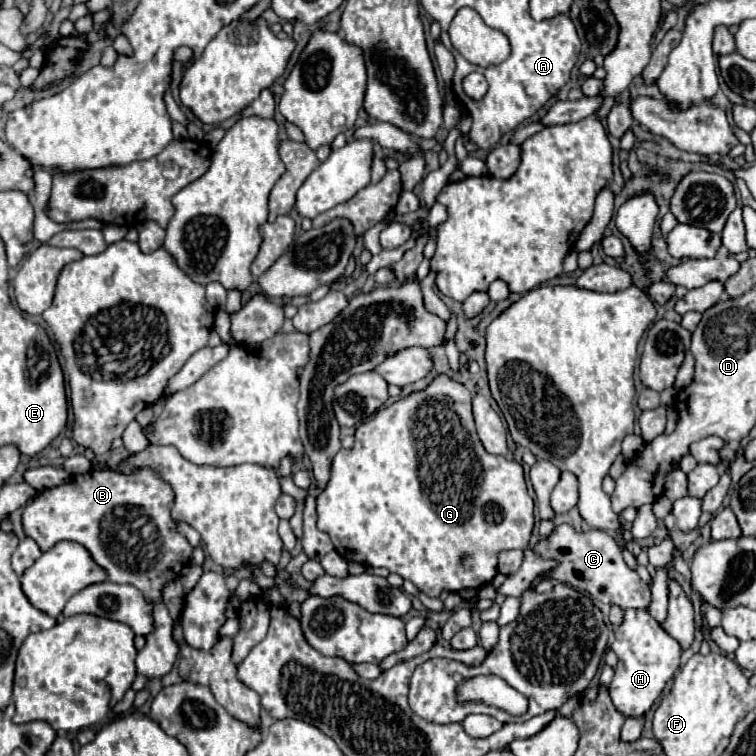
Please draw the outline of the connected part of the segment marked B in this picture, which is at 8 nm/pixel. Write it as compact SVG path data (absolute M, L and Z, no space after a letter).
M143 467L129 475L117 473L117 471L89 471L83 475L73 475L71 481L55 489L39 491L37 497L23 509L23 531L27 537L37 541L41 551L49 551L59 541L81 543L91 553L95 563L105 569L107 581L129 583L145 595L147 603L155 605L153 631L145 637L147 645L137 655L137 673L145 675L147 679L161 679L163 675L167 675L173 669L173 663L179 653L179 647L175 645L172 637L174 622L161 597L161 589L165 583L179 577L183 565L191 557L193 547L181 533L177 533L177 525L171 519L173 499L175 499L175 493L169 487L169 483L163 481L155 469Z

